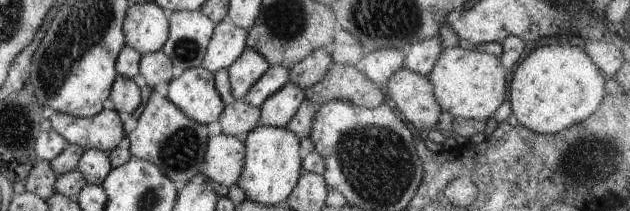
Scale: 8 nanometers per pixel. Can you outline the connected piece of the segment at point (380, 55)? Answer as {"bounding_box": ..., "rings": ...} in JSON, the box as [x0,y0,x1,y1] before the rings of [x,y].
{"bounding_box":[359,48,404,88],"rings":[[[382,48],[366,53],[359,67],[375,84],[384,88],[393,73],[403,67],[404,50]]]}

